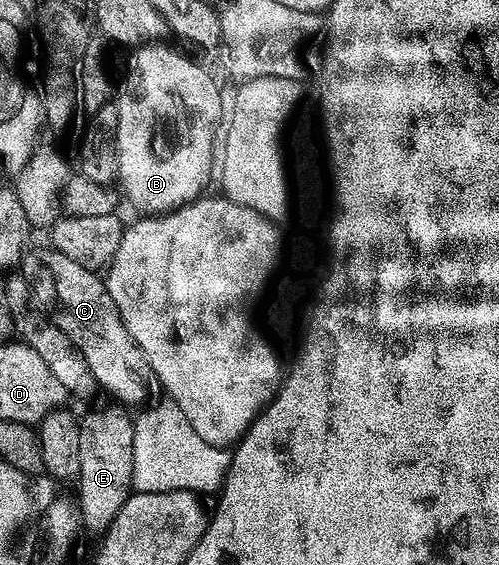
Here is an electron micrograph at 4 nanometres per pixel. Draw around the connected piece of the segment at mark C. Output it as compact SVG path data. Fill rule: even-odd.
M47 250L43 256L43 268L51 275L51 292L55 295L55 305L49 308L49 315L55 325L77 346L77 350L85 358L89 370L93 374L96 385L103 388L111 396L116 396L118 403L123 406L139 404L147 396L147 391L153 385L153 373L147 364L145 354L133 342L129 330L121 322L121 314L113 302L111 295L107 293L106 279L96 269L81 266L81 262L73 262L73 258L65 258L65 254L54 250Z

